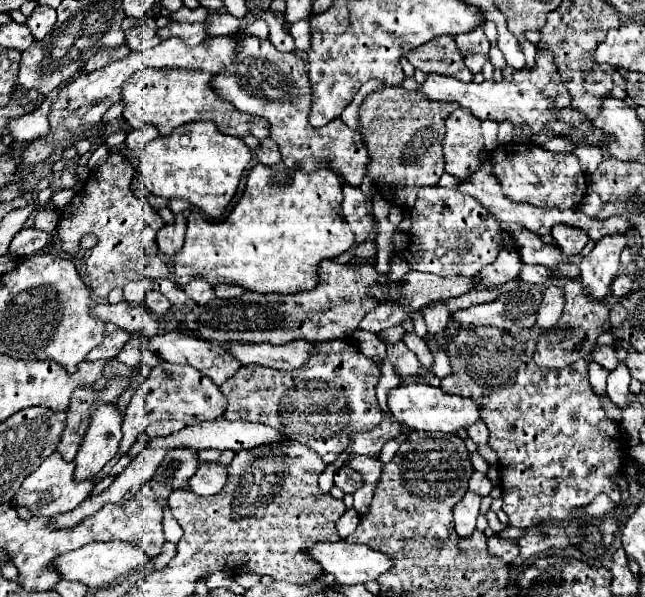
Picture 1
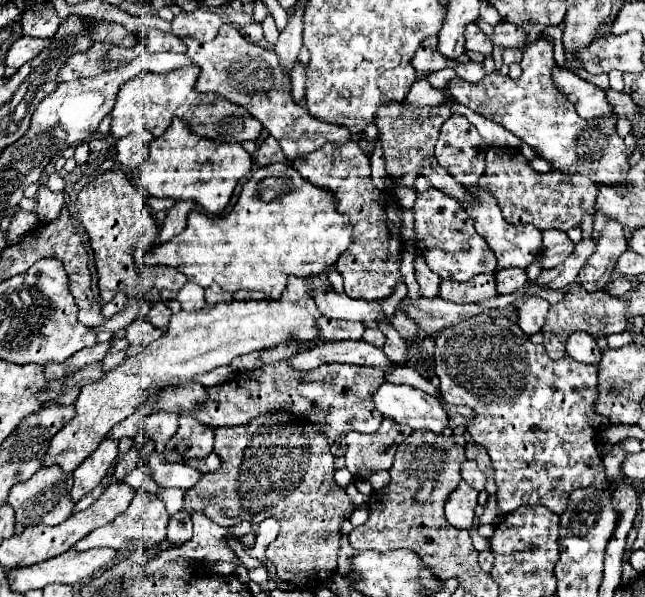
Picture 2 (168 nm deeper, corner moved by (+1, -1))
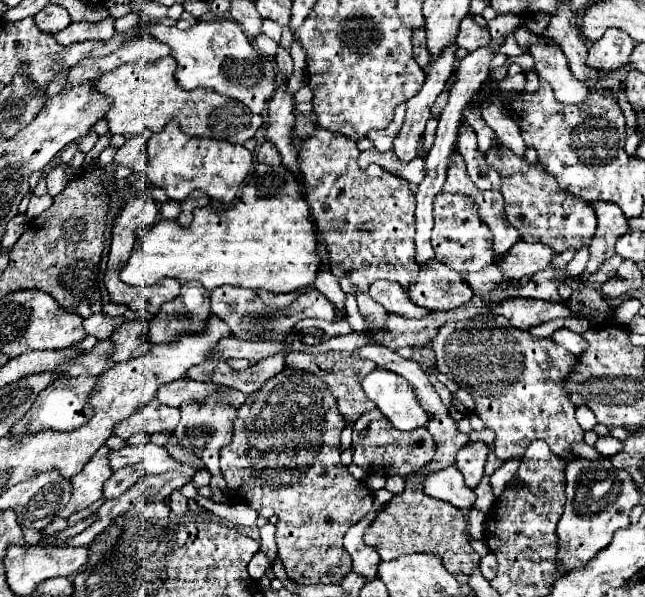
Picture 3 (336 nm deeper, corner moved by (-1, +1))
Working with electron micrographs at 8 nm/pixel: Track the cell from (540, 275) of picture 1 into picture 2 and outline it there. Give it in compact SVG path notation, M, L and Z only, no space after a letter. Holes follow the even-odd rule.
M507 268L507 270L497 270L497 284L499 284L499 294L511 294L527 284L527 270L525 268Z

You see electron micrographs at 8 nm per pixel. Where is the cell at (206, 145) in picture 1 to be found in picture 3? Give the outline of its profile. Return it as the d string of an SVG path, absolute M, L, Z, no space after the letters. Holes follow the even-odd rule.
M169 122L163 132L153 134L147 140L147 176L153 186L163 188L171 200L183 202L193 190L203 190L211 196L213 202L229 206L241 182L247 178L251 170L253 156L247 148L213 138L193 138L185 136L177 122Z

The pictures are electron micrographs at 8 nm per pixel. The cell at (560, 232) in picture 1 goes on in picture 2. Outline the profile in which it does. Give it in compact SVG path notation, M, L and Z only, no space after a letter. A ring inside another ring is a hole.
M545 230L543 232L543 254L545 254L545 258L541 260L543 268L555 268L555 266L559 266L573 252L573 248L575 248L575 244L569 240L569 236L563 230Z

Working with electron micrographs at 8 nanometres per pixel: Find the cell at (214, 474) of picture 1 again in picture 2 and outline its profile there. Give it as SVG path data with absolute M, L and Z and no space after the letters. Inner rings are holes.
M149 454L149 456L141 456L141 462L149 464L151 472L153 472L153 480L167 488L167 486L173 486L173 488L193 488L201 478L203 478L203 472L187 466L187 464L163 464L163 454Z

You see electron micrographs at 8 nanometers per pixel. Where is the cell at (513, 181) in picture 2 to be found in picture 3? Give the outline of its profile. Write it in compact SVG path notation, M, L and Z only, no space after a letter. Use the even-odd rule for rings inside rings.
M499 142L487 152L485 160L495 170L507 170L501 176L505 216L509 224L519 230L521 240L543 242L551 246L557 254L569 248L579 250L583 246L589 246L591 238L595 236L597 220L593 216L593 208L585 200L573 196L571 192L565 192L551 174L547 174L543 168L537 168L537 164L529 164L525 158L513 154L507 146Z

